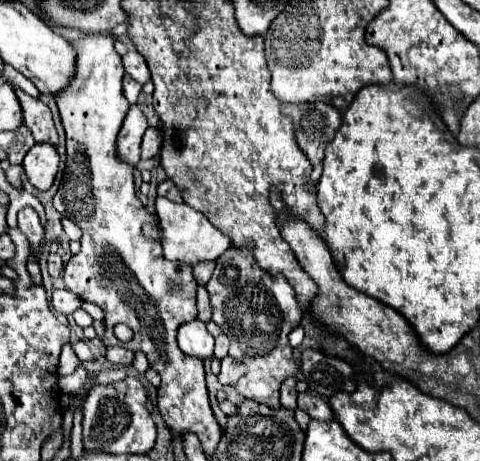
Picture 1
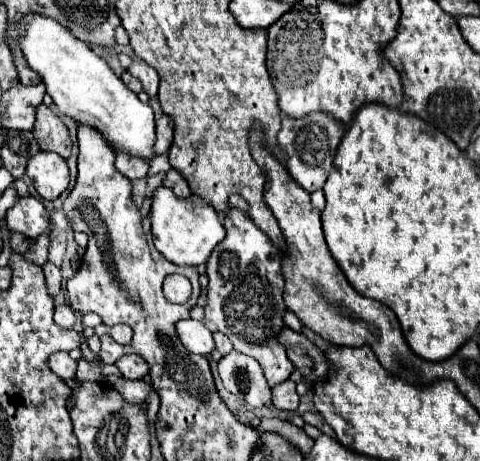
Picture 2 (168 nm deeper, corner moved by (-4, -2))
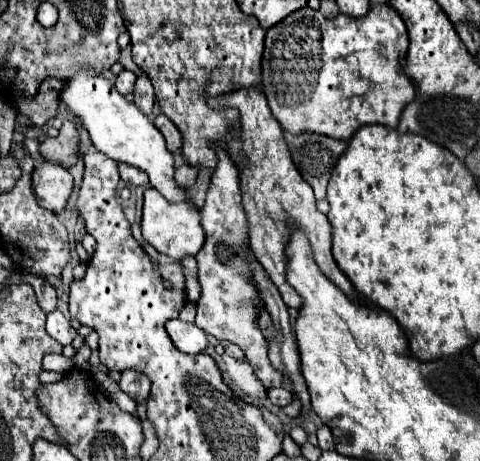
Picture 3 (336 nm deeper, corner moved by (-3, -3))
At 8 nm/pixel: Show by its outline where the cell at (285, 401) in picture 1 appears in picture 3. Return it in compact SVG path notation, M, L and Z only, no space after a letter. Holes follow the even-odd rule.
M280 387L280 389L268 389L268 397L270 397L270 401L272 401L274 405L278 405L278 407L286 407L286 405L294 399L292 391L288 391L288 389L284 389L284 387Z

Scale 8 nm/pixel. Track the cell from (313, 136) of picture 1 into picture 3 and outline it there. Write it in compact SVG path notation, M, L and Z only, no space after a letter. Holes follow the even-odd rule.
M284 131L284 139L288 143L292 161L296 163L300 175L310 183L316 193L316 199L326 197L326 185L332 175L332 169L346 149L348 141L332 139L320 133L298 133L292 135Z

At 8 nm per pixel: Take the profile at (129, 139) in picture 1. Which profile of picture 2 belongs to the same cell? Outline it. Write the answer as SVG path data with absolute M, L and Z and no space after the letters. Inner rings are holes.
M117 154L115 166L129 180L145 178L147 176L147 170L149 170L149 164L143 158L133 158L133 156L127 156L127 154Z

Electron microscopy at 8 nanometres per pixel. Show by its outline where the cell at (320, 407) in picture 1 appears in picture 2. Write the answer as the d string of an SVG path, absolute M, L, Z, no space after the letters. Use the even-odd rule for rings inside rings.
M307 412L307 414L303 414L303 420L307 422L307 424L313 424L315 428L319 428L321 430L321 434L325 434L325 436L335 436L333 434L333 430L329 428L329 424L323 420L323 416L321 414L317 414L317 412Z

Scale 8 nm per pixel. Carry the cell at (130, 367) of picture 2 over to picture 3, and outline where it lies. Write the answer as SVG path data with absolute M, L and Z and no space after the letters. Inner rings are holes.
M126 369L120 377L120 389L132 395L136 401L144 401L150 393L150 379L136 369Z

